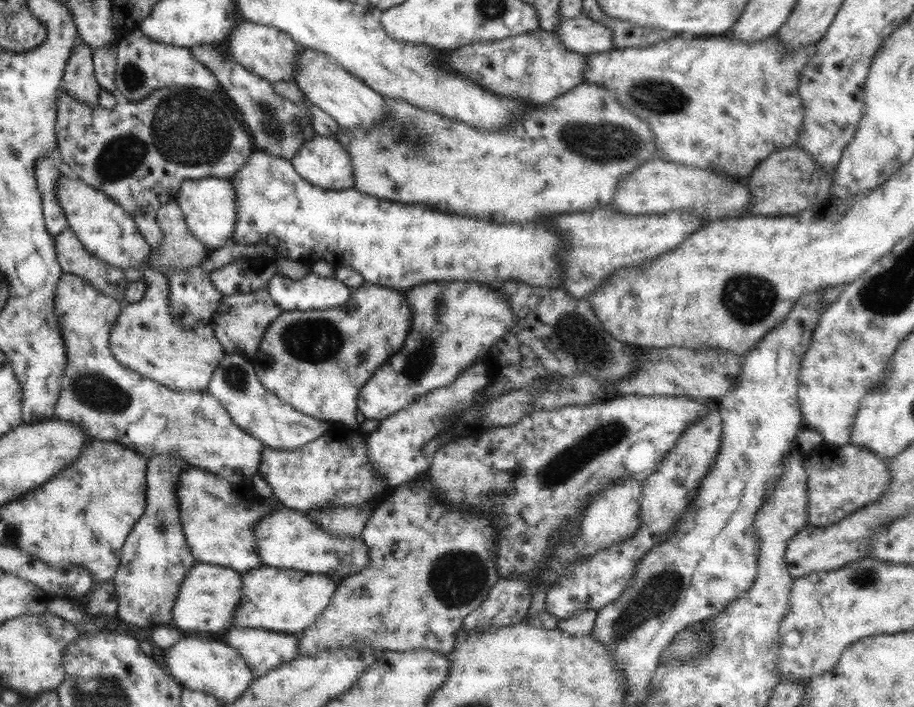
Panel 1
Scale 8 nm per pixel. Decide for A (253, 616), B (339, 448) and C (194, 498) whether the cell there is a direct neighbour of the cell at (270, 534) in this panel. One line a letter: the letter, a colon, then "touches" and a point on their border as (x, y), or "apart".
A: touches (293, 569)
B: touches (291, 508)
C: touches (252, 533)

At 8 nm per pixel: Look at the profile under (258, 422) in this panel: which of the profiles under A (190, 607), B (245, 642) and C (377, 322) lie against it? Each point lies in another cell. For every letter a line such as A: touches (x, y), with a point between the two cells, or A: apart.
A: apart
B: apart
C: touches (283, 400)

